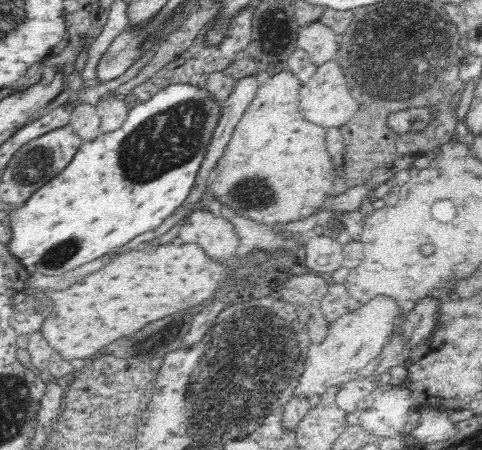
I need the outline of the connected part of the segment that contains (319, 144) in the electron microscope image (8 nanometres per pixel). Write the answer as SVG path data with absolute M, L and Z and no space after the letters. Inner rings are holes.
M259 86L255 100L247 114L243 114L243 122L237 124L221 162L210 172L209 189L215 194L215 199L233 208L231 211L243 219L277 226L319 212L323 202L332 195L336 175L336 167L325 148L325 128L303 118L299 92L293 104L285 104L283 94L277 94L277 90L269 94L269 90ZM283 108L295 110L297 126L277 126L275 118ZM249 182L257 184L249 186ZM259 188L269 190L269 194L263 192L263 202L257 202L257 194L261 194Z

